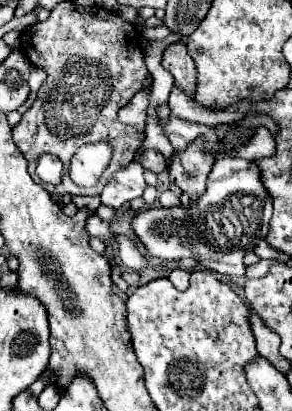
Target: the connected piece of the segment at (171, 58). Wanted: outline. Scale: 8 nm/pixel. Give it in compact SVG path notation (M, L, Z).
M173 43L165 49L161 65L175 77L175 87L183 89L191 99L195 99L195 87L197 87L197 69L193 61L189 59L189 53L185 49L185 43Z

